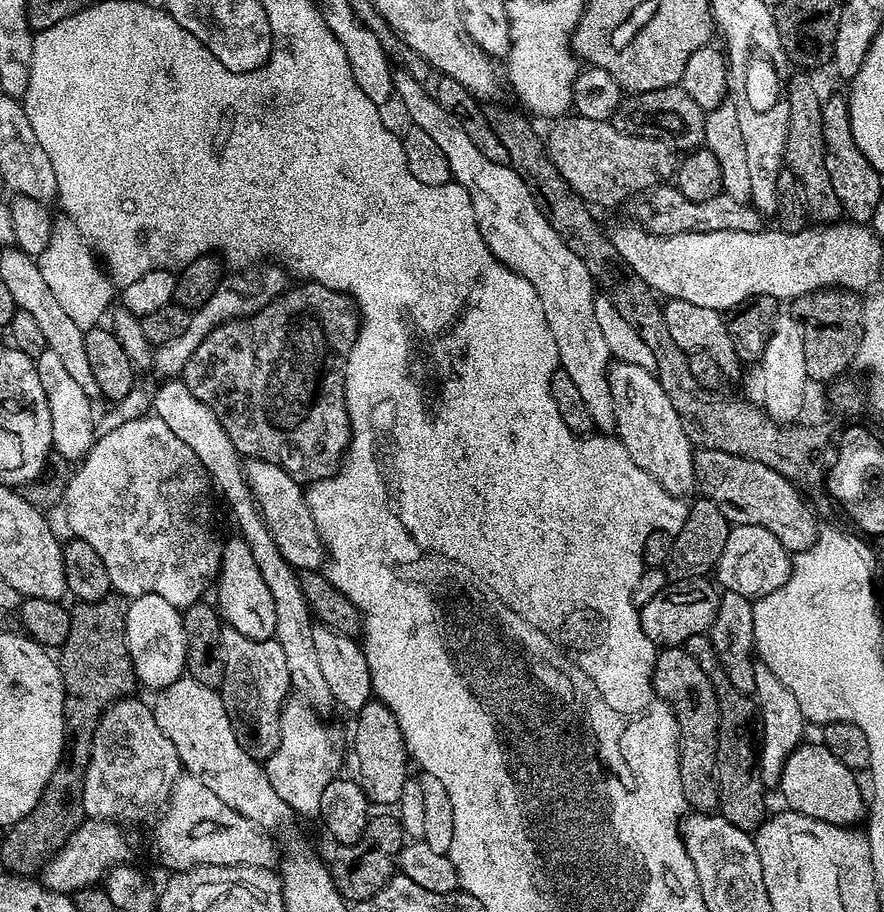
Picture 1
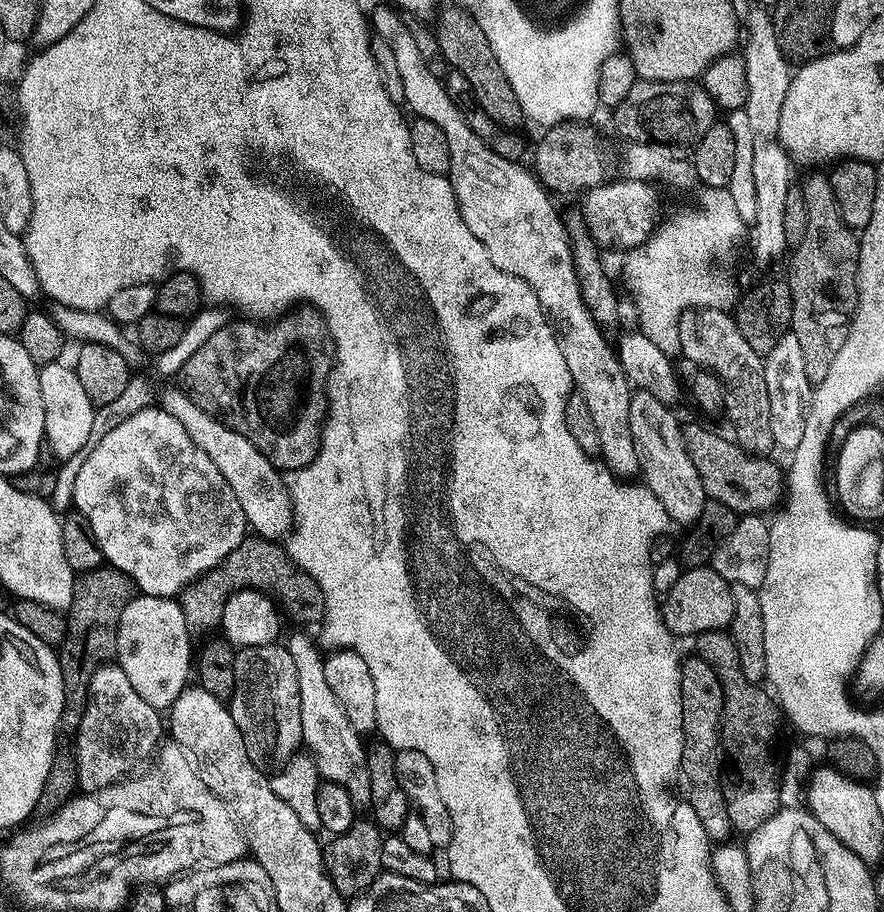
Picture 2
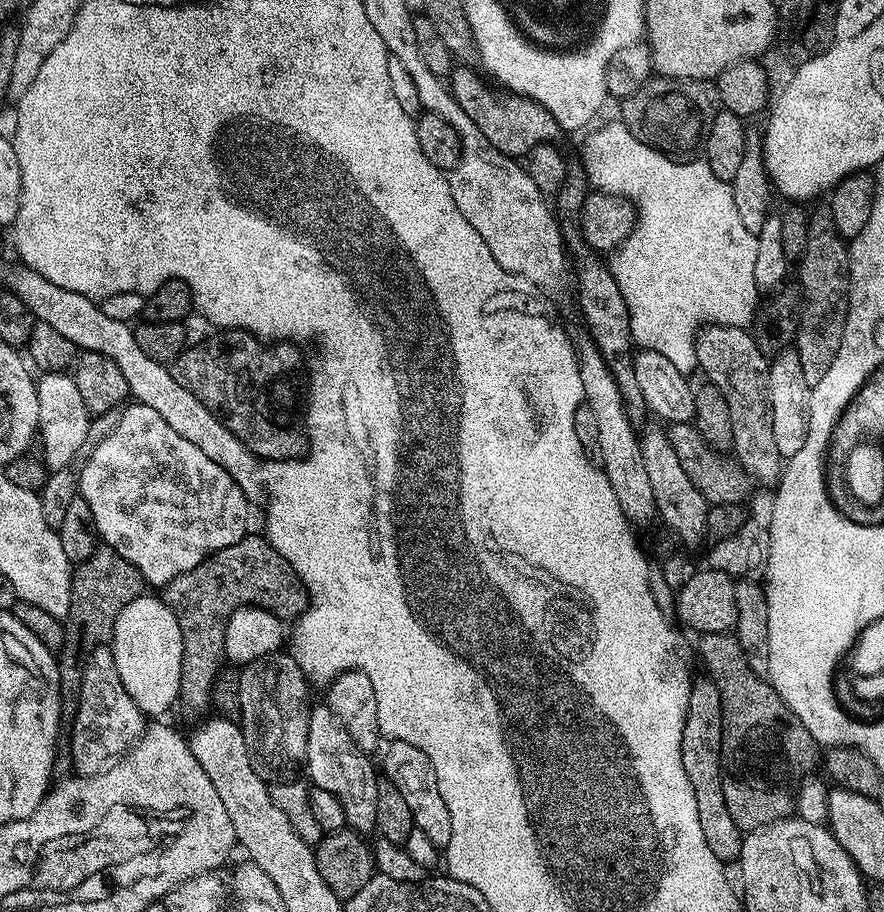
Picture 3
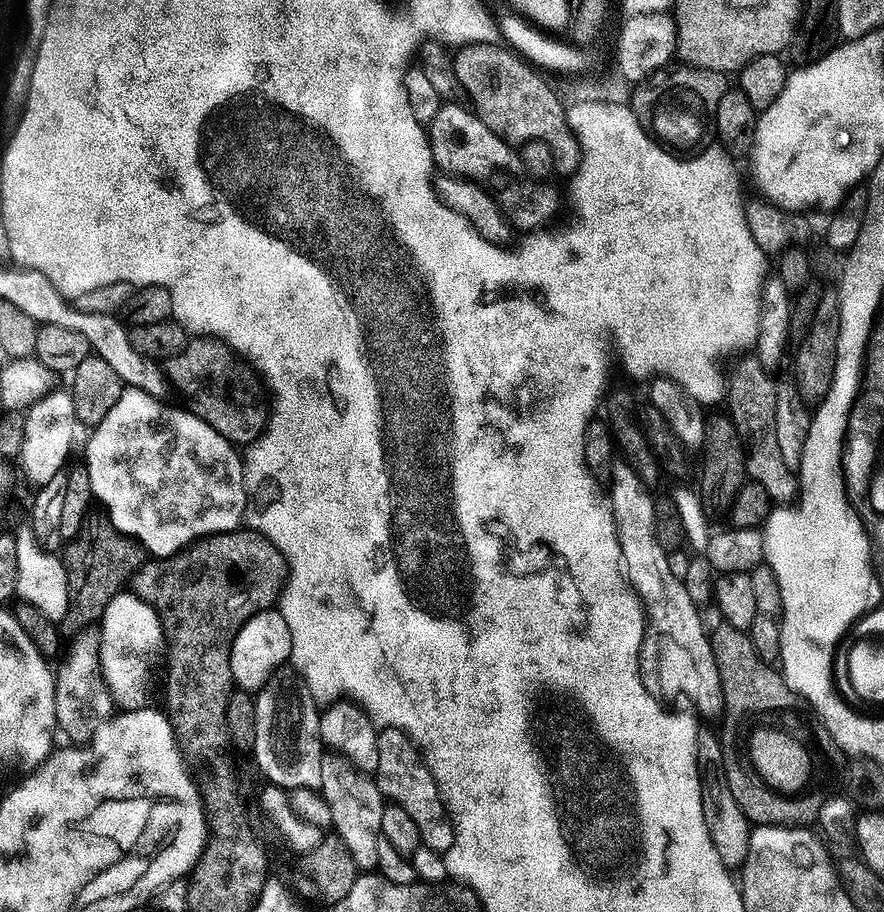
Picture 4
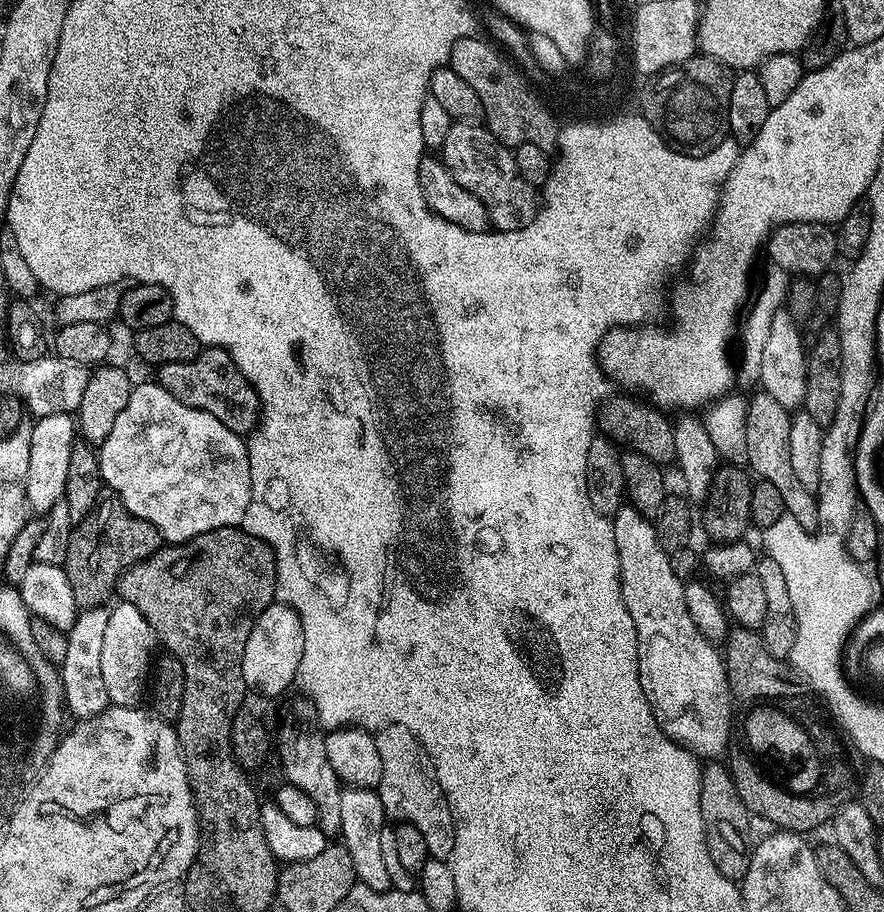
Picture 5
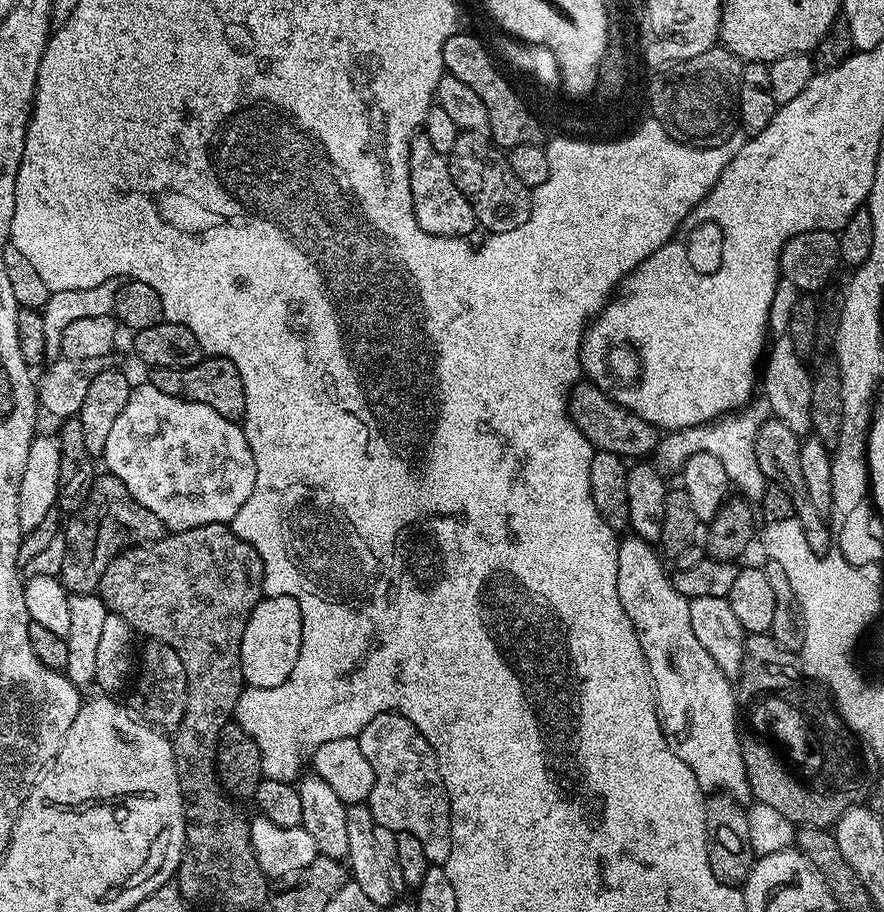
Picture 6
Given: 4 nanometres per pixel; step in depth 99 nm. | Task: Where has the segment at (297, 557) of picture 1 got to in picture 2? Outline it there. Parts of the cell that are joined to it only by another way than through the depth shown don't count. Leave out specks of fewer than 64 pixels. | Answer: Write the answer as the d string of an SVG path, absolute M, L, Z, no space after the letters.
M183 390L166 393L162 406L166 414L174 414L174 418L186 426L186 434L190 434L194 446L201 448L206 458L218 466L222 478L230 482L230 490L234 490L234 498L238 498L238 506L242 506L246 514L249 529L262 540L283 541L294 528L292 493L288 491L285 477L280 477L283 475L256 449L254 442L242 438L242 434L230 430L220 420L215 420Z

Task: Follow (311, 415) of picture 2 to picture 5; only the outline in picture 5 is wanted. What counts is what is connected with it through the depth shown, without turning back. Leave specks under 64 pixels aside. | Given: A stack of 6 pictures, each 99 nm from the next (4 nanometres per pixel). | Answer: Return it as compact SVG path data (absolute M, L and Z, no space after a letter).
M201 347L199 354L192 360L161 364L158 372L159 384L174 394L178 402L194 410L214 414L214 418L218 418L226 430L239 436L247 437L256 431L262 415L260 399L225 348Z

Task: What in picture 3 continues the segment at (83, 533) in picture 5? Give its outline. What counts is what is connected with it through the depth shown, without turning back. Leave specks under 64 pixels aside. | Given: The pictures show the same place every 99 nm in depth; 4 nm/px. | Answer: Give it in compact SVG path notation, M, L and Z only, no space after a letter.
M107 546L97 547L96 552L86 558L86 562L75 565L70 610L64 620L64 645L58 653L61 725L71 726L78 714L82 678L88 657L111 641L118 614L122 614L127 604L134 602L134 598L145 595L145 592L146 585L140 571Z

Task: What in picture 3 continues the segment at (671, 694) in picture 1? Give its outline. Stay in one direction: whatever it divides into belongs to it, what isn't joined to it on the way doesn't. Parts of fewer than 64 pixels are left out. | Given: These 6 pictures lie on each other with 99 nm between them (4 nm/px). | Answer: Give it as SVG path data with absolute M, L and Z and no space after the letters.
M710 678L692 680L692 689L686 710L686 722L682 730L682 766L690 786L694 790L694 802L698 802L698 823L706 838L706 846L714 850L714 858L725 862L736 862L742 850L742 835L739 826L726 810L725 795L722 794L720 751L722 750L722 698L718 686Z

